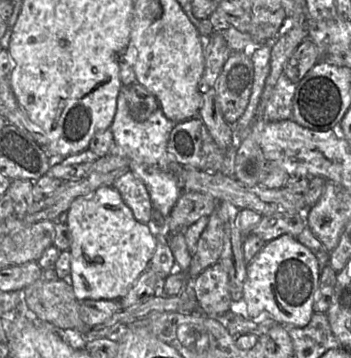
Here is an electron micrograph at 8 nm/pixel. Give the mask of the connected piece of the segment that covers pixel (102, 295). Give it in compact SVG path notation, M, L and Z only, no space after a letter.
M110 186L100 187L74 200L63 218L71 234L69 248L71 264L68 281L77 300L119 300L122 298L146 270L154 254L155 229L151 225L138 222L131 209L124 203L120 193Z

